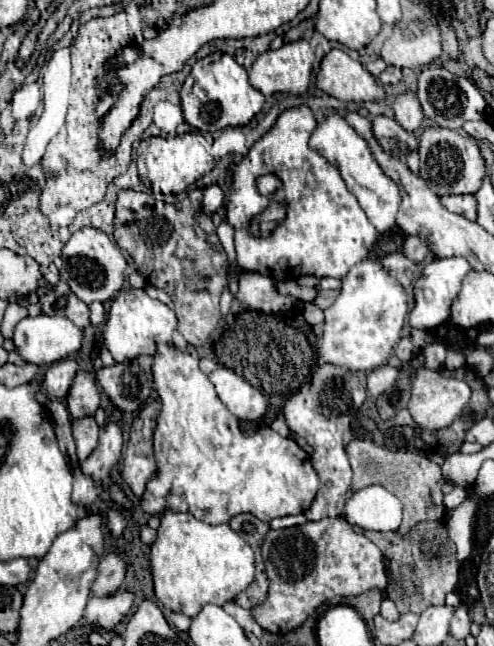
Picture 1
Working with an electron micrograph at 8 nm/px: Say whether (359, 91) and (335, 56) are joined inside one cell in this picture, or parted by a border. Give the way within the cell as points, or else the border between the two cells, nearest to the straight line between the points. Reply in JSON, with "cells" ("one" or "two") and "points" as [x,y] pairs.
{"cells":"one","points":[[345,72]]}

